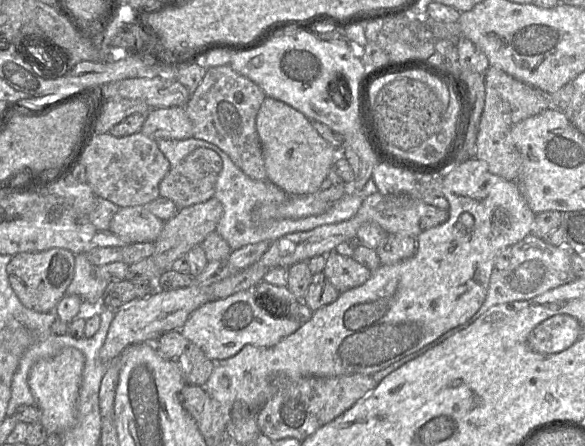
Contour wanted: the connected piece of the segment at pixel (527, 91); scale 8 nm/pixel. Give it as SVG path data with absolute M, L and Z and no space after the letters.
M490 66L484 76L485 103L480 119L475 158L485 161L492 174L507 181L516 181L522 158L512 141L510 130L518 122L550 108L550 95L510 76L495 66Z

